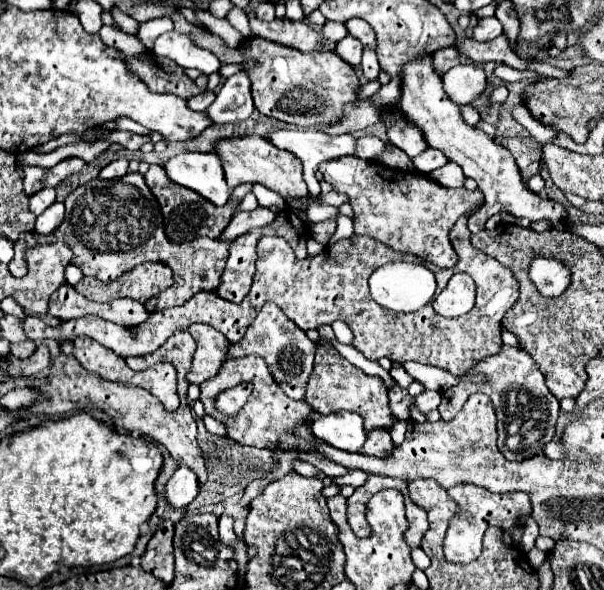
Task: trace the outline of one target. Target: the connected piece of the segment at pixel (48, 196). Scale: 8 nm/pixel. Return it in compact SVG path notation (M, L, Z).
M41 189L39 193L29 197L29 205L31 205L31 211L35 215L41 215L53 203L55 203L55 189Z

